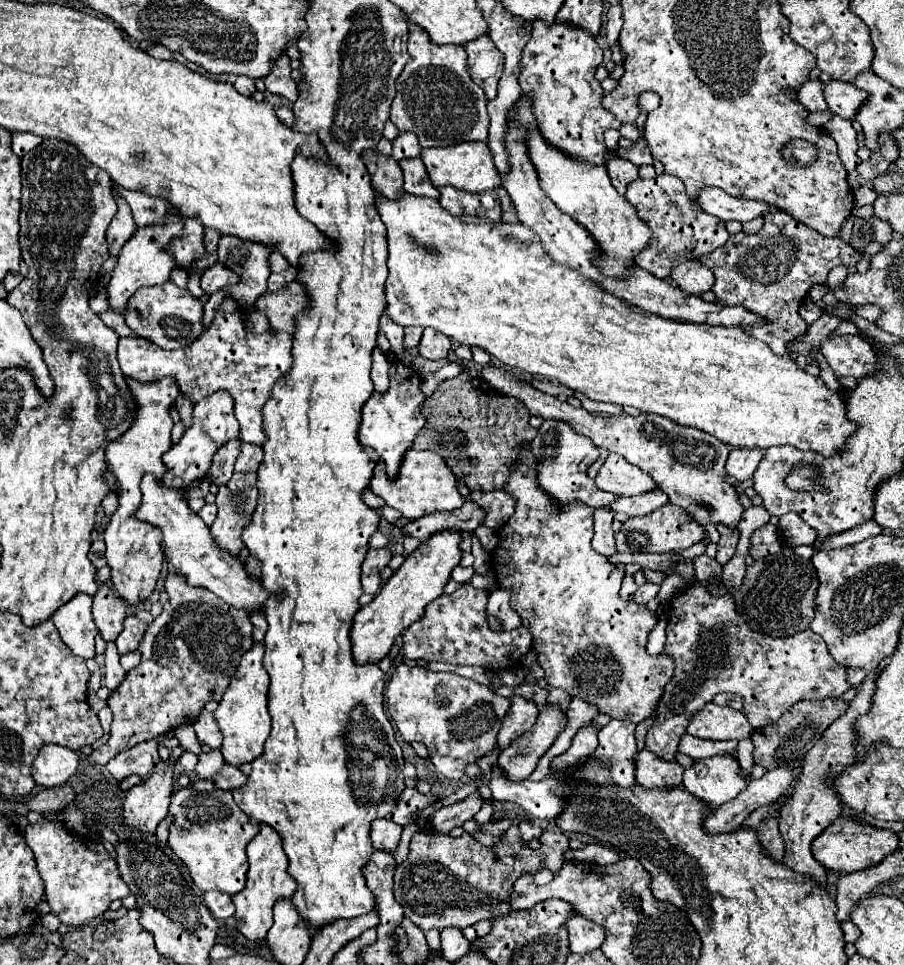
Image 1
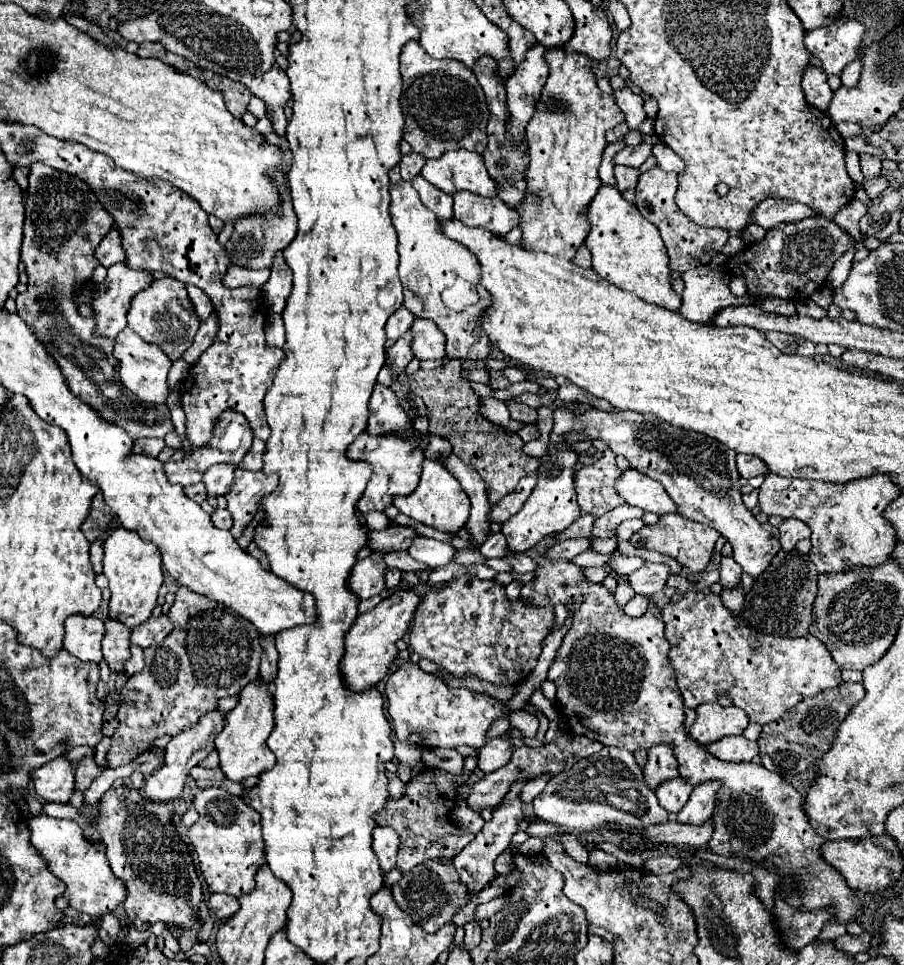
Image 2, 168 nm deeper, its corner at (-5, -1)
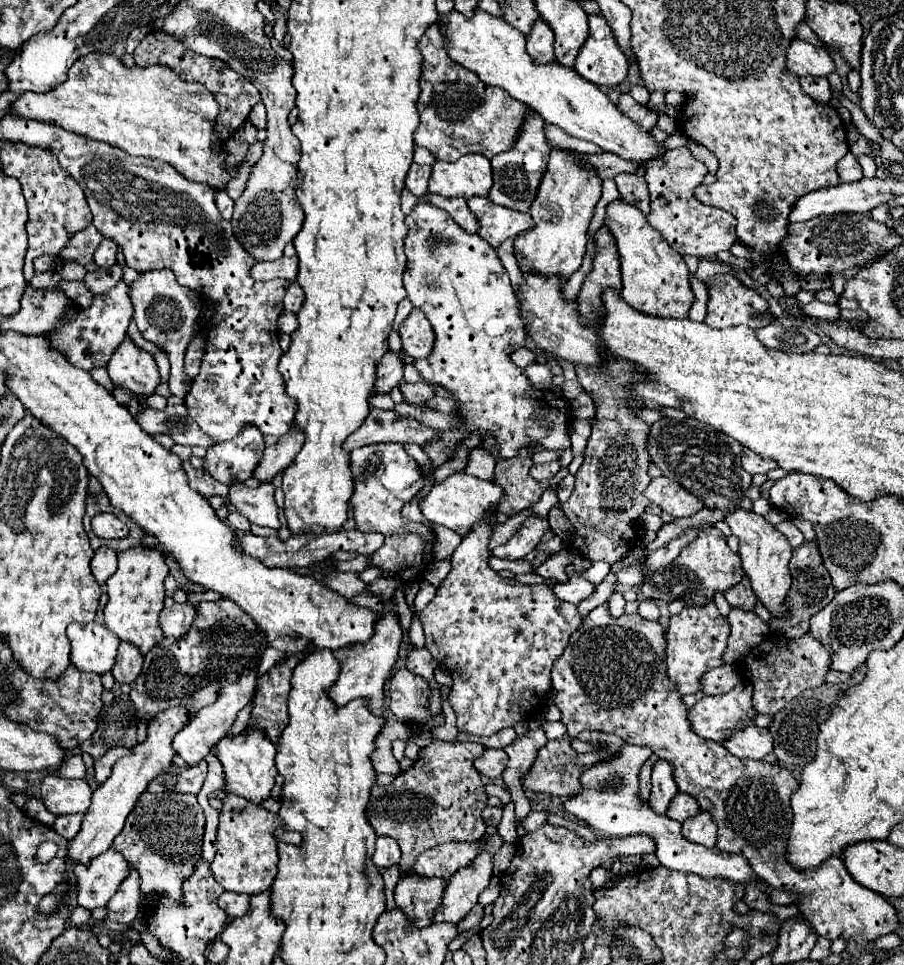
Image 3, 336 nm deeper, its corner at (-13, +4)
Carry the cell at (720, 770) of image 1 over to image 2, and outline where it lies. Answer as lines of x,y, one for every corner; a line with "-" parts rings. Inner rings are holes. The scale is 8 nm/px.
704,782
700,786
696,786
690,794
688,804
676,814
674,820
682,822
682,824
702,826
702,822
706,822
712,816
718,788
720,788
718,782

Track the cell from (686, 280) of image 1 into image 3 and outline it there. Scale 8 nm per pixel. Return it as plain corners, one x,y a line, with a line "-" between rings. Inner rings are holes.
720,273
720,275
714,275
712,279
708,279
706,287
708,287
708,313
706,313
704,323
708,327
722,329
722,327
742,325
742,323
746,323
748,327
754,327
754,329
764,327
762,321
752,319
754,313
768,313
768,303
756,289
746,287
734,275
726,275
726,273

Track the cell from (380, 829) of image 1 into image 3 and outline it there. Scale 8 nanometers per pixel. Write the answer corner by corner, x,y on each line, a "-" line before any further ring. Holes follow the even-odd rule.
378,837
376,841
376,851
374,851
374,857
372,861
386,869
386,867
392,867
392,865
398,865
400,861
400,847
398,847
398,841
392,839
392,837

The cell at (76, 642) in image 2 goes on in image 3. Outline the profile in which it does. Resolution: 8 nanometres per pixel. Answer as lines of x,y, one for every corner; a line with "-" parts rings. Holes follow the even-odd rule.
90,621
90,623
70,623
68,639
72,645
70,661
82,669
92,673
106,673
112,669
118,649
118,635
110,633
106,625

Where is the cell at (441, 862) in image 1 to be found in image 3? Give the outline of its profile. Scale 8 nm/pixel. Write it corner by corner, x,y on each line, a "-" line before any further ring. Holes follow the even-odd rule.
402,875
394,899
408,921
414,927
428,927
434,919
436,907
442,903
442,895
448,881
440,877
422,877
422,875

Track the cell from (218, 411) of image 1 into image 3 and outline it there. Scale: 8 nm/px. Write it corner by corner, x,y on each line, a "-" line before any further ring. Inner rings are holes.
246,425
242,431
224,443
216,443
204,457
204,471
216,481
230,483
232,477
238,481
250,479
250,467
258,463
264,451
264,437
256,425

